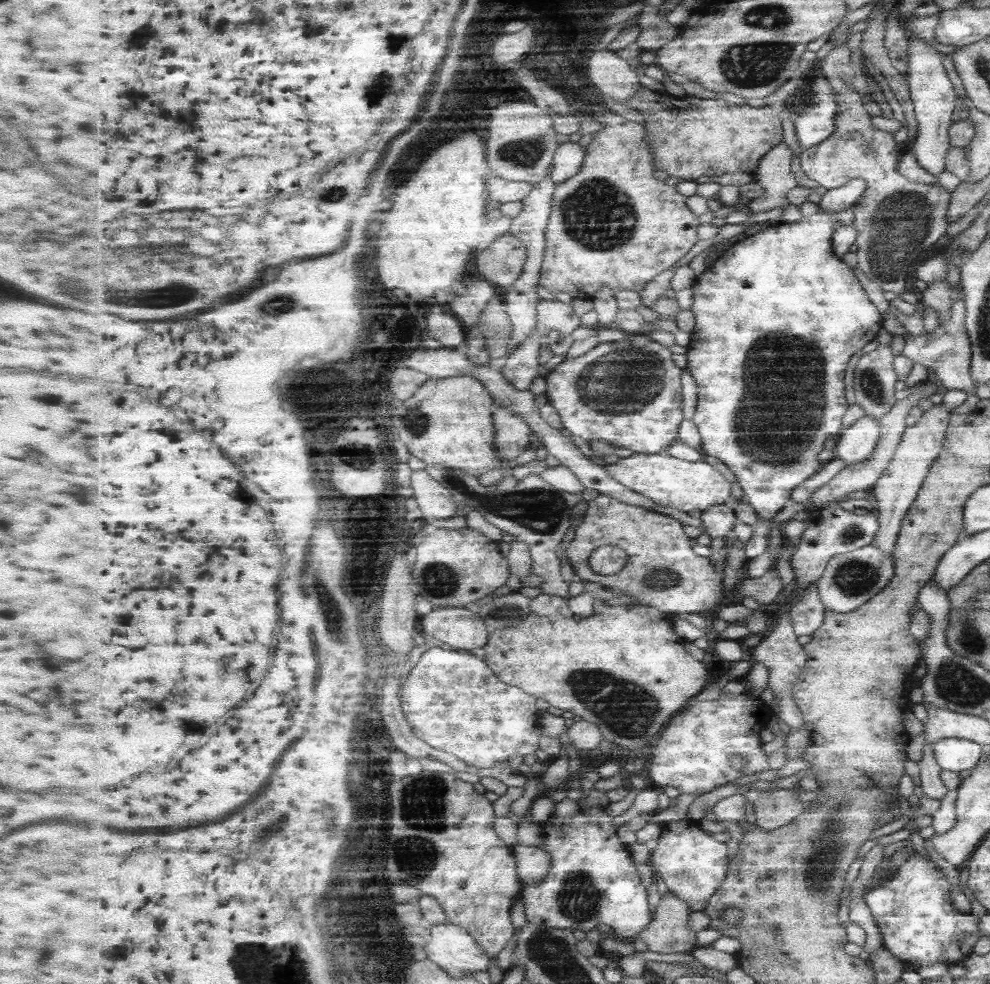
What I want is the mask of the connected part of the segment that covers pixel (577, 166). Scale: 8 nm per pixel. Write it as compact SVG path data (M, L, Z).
M567 141L558 148L550 172L550 177L556 186L579 174L586 161L586 154L586 148L575 142Z

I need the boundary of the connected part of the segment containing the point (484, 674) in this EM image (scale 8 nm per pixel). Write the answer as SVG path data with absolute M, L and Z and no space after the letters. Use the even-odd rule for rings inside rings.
M433 647L410 670L402 688L402 709L413 724L413 732L433 748L454 754L459 760L477 769L493 768L507 762L511 756L535 755L542 737L542 712L537 708L537 697L522 688L497 678L484 657L459 649L443 650Z

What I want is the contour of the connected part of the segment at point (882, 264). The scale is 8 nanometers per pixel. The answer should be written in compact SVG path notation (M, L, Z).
M841 46L830 51L819 66L836 94L837 130L831 139L801 153L802 171L828 190L843 186L854 178L864 178L869 188L852 206L855 228L859 230L857 267L886 292L898 295L911 287L923 292L927 283L916 277L917 266L946 250L946 245L936 242L948 231L952 193L939 184L910 181L899 172L900 156L897 156L895 136L874 127L871 113L855 89L861 73L859 68L852 67L851 54L849 46Z

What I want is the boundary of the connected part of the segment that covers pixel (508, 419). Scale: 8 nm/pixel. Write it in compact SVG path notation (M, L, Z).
M507 407L494 412L496 449L502 461L515 460L531 442L532 428L527 421Z

